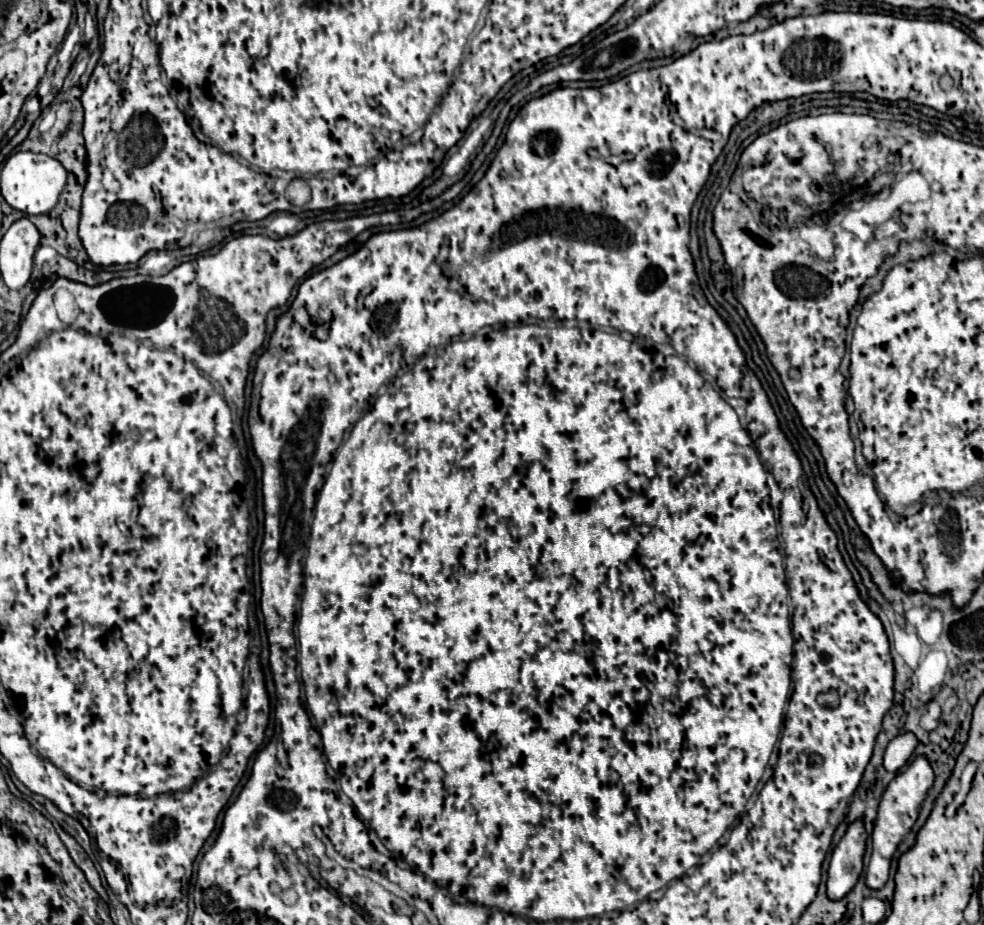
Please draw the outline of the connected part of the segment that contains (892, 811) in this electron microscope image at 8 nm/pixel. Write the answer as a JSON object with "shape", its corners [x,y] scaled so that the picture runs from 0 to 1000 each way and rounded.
{"shape":[[[941,817],[929,819],[927,826],[919,835],[915,835],[900,852],[896,858],[894,871],[892,871],[892,882],[888,889],[888,899],[886,899],[886,928],[879,943],[879,955],[884,962],[894,962],[902,954],[904,945],[904,930],[915,912],[915,908],[927,897],[929,889],[933,886],[933,878],[937,867],[943,861],[943,854],[949,850],[949,832],[945,828],[945,822]]]}

